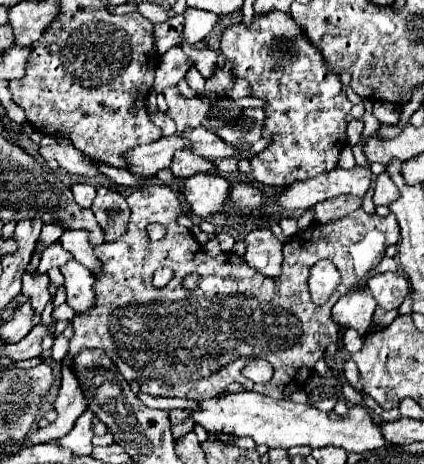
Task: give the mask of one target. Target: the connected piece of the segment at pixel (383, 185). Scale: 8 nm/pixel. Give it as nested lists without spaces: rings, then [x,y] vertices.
[[[383,171],[383,173],[377,177],[377,183],[375,183],[373,203],[375,203],[375,205],[391,205],[391,203],[397,201],[399,197],[401,197],[401,195],[399,195],[397,185],[391,181],[389,173]]]

